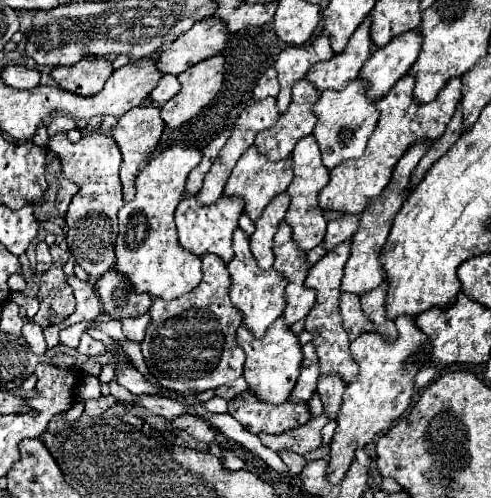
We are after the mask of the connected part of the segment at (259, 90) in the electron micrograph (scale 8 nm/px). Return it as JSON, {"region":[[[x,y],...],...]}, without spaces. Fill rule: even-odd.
{"region":[[[273,67],[265,71],[265,75],[259,79],[253,97],[255,99],[265,99],[265,97],[277,97],[279,95],[279,83],[277,83],[277,73]]]}

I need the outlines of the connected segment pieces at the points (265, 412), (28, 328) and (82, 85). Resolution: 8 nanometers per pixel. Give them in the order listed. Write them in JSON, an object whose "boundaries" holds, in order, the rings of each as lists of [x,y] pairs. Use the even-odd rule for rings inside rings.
{"boundaries":[[[[243,391],[231,401],[231,415],[253,435],[281,435],[309,421],[307,403],[297,405],[285,401],[279,407],[269,407],[269,403],[263,405],[257,399],[253,399],[249,391]]],[[[27,321],[27,323],[23,325],[23,337],[25,337],[25,341],[29,343],[29,347],[31,347],[31,350],[35,354],[42,355],[47,351],[47,343],[45,343],[43,329],[37,327],[35,323]]],[[[85,57],[77,61],[71,67],[53,67],[51,77],[57,81],[57,85],[65,91],[71,91],[75,95],[97,95],[109,75],[113,73],[111,59],[107,57]]]]}

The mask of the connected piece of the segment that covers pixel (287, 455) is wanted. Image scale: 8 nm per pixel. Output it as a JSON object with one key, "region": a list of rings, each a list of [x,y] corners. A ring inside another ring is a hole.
{"region":[[[281,451],[279,457],[283,459],[283,463],[287,465],[287,469],[289,469],[291,475],[299,475],[301,469],[305,467],[305,463],[307,463],[301,455],[297,455],[297,453],[293,453],[293,451]]]}

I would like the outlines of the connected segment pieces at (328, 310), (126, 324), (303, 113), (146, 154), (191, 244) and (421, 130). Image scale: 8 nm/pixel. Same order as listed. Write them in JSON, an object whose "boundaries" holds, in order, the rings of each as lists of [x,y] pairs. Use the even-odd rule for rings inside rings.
{"boundaries":[[[[345,241],[345,243],[341,243],[341,247],[335,247],[335,251],[325,253],[325,257],[311,267],[311,271],[305,279],[305,287],[317,291],[317,301],[315,301],[313,309],[309,311],[309,315],[305,317],[305,331],[309,331],[313,335],[313,345],[319,355],[319,371],[321,371],[321,375],[341,377],[345,385],[355,381],[357,371],[359,371],[359,367],[355,365],[355,361],[349,355],[349,337],[345,335],[345,329],[341,327],[341,319],[337,315],[339,297],[341,297],[339,285],[341,285],[341,277],[343,277],[343,267],[349,259],[349,247],[351,247],[351,241]]],[[[149,313],[137,317],[137,319],[123,319],[123,333],[129,341],[141,343],[141,339],[145,337],[145,327],[149,325]]],[[[301,79],[293,87],[293,99],[289,109],[277,119],[277,123],[255,137],[255,147],[261,155],[271,161],[287,159],[297,145],[299,139],[311,135],[315,127],[313,119],[313,103],[317,99],[317,91],[309,87],[307,79]]],[[[137,107],[127,111],[123,117],[119,117],[119,123],[111,129],[113,139],[117,141],[121,153],[123,153],[123,163],[121,163],[121,183],[123,183],[123,197],[125,201],[131,201],[135,197],[135,179],[141,171],[141,167],[145,165],[145,161],[151,157],[151,153],[155,151],[161,133],[163,133],[163,119],[159,117],[159,109],[155,107]]],[[[183,197],[177,211],[175,211],[175,223],[177,223],[177,233],[179,233],[179,243],[183,249],[189,253],[203,257],[207,253],[217,255],[223,263],[229,263],[233,259],[233,249],[231,249],[231,237],[233,231],[239,227],[239,217],[241,217],[241,199],[217,199],[217,203],[209,207],[201,207],[197,203],[197,197]]],[[[405,75],[399,79],[399,83],[383,97],[377,101],[377,111],[379,111],[379,123],[373,131],[373,135],[369,137],[365,155],[361,159],[351,159],[349,163],[343,163],[341,167],[337,167],[337,171],[331,171],[331,181],[325,189],[321,189],[319,193],[319,209],[321,211],[341,211],[341,213],[351,213],[351,215],[359,215],[367,203],[381,195],[381,191],[385,189],[385,185],[391,179],[393,167],[397,165],[397,161],[405,155],[405,151],[415,145],[417,141],[437,141],[443,133],[447,123],[451,121],[455,107],[461,99],[461,81],[455,77],[451,79],[437,95],[435,101],[425,103],[425,105],[417,105],[413,101],[413,83],[415,79]]]]}

